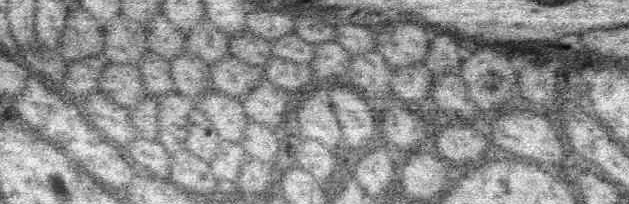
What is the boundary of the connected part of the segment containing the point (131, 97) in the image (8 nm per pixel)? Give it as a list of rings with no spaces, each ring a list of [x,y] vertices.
[[[109,62],[102,70],[99,89],[126,109],[131,109],[146,95],[137,66],[126,62]]]

